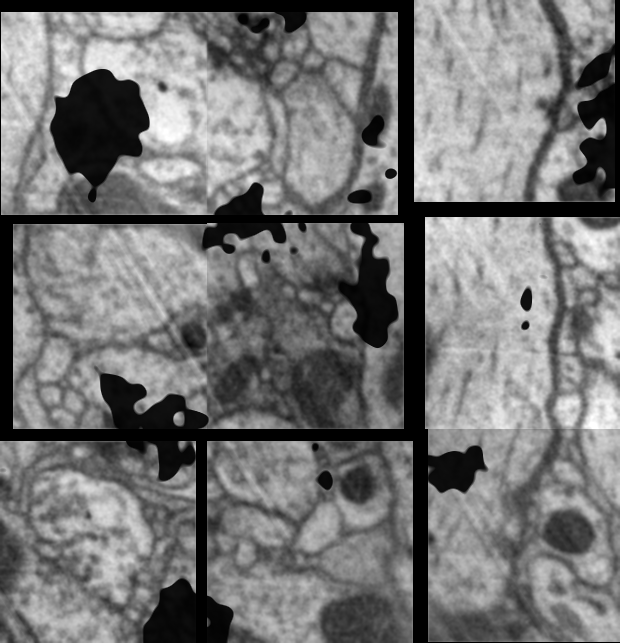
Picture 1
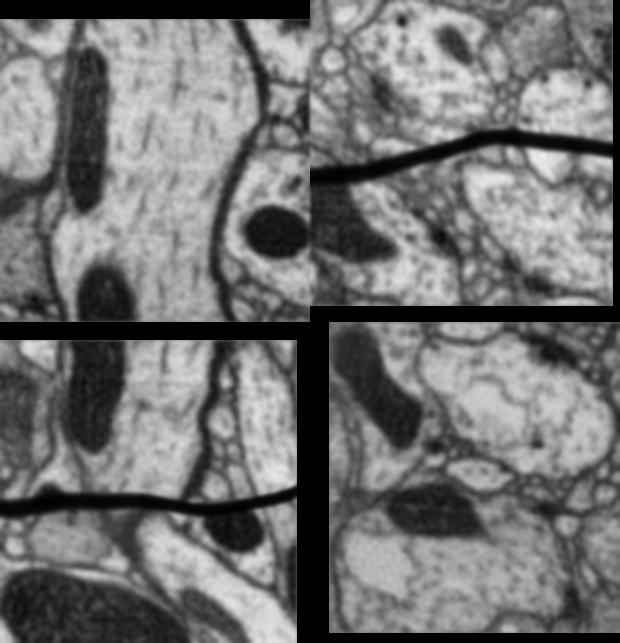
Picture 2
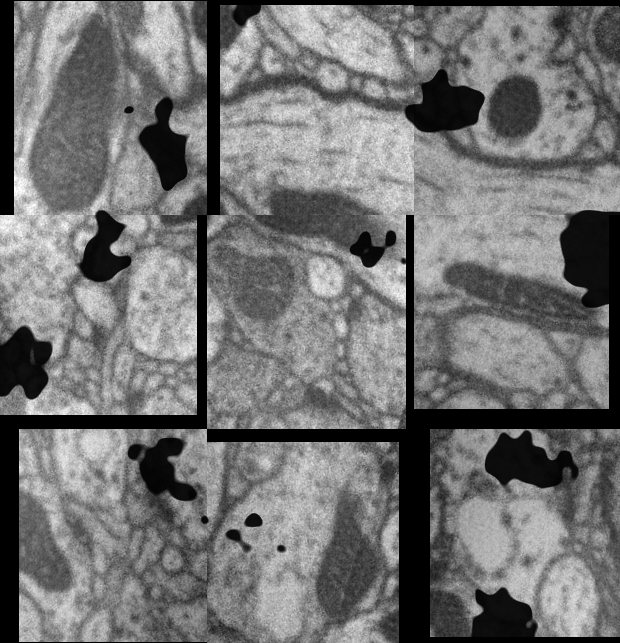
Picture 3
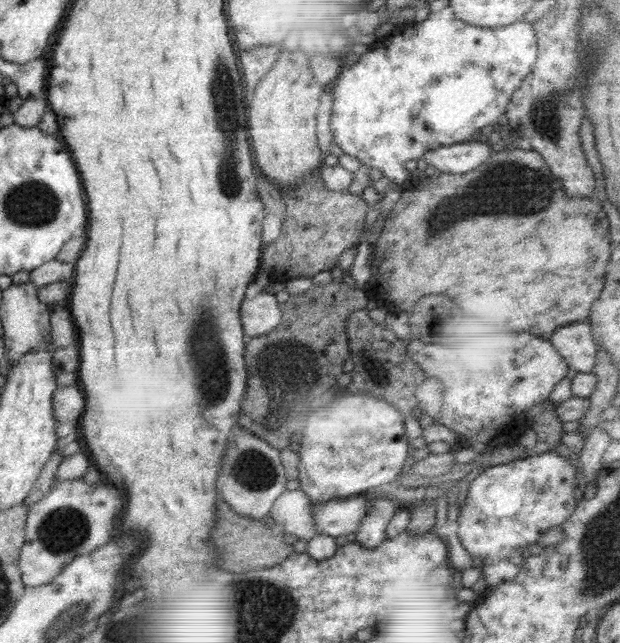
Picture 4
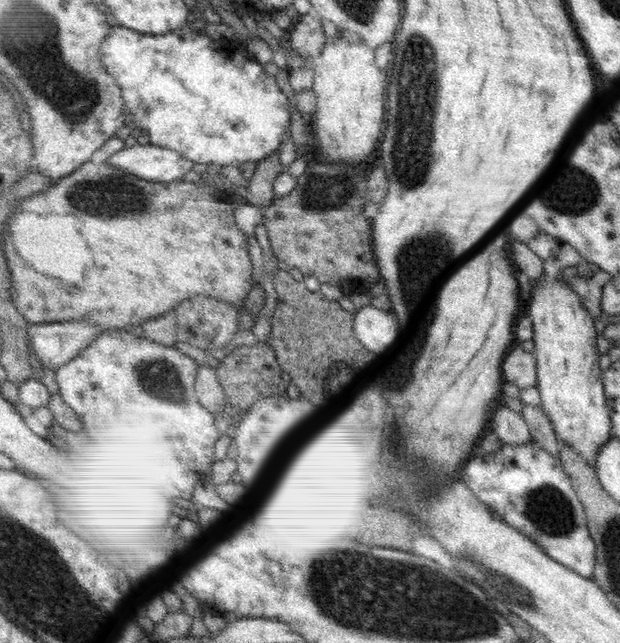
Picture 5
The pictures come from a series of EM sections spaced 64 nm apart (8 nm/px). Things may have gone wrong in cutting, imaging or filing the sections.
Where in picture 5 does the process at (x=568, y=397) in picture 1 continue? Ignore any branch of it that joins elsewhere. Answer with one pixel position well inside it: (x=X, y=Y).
(x=517, y=368)

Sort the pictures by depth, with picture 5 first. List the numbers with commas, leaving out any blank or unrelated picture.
5, 2, 3, 4, 1

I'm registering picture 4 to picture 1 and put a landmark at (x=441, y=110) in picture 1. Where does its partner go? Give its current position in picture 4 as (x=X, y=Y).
(x=172, y=123)

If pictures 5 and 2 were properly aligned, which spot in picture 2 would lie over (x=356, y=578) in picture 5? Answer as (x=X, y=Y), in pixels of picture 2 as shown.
(x=53, y=598)

